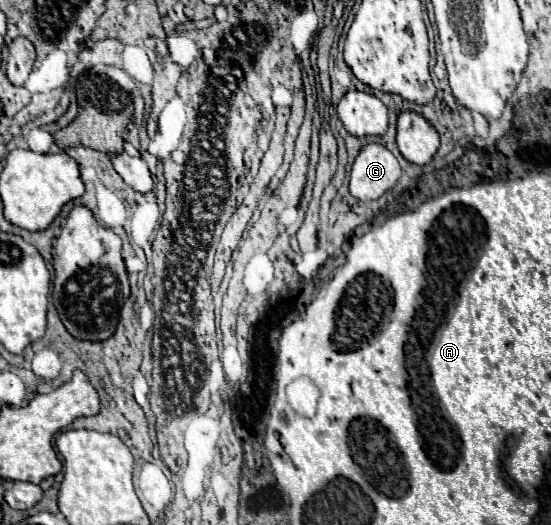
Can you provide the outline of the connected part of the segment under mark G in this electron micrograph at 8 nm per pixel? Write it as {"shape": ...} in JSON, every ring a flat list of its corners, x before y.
{"shape":[[366,144,352,164,350,194,362,202,378,200,396,186,400,166,394,154,382,144]]}

